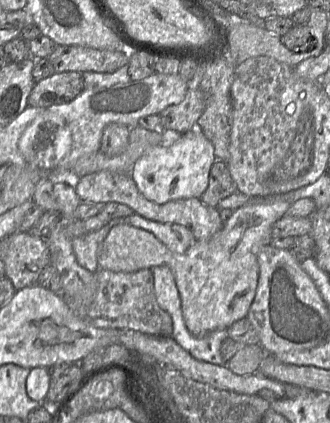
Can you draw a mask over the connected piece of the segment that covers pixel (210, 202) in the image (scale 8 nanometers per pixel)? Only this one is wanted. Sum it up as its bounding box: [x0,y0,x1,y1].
[200,159,237,208]

